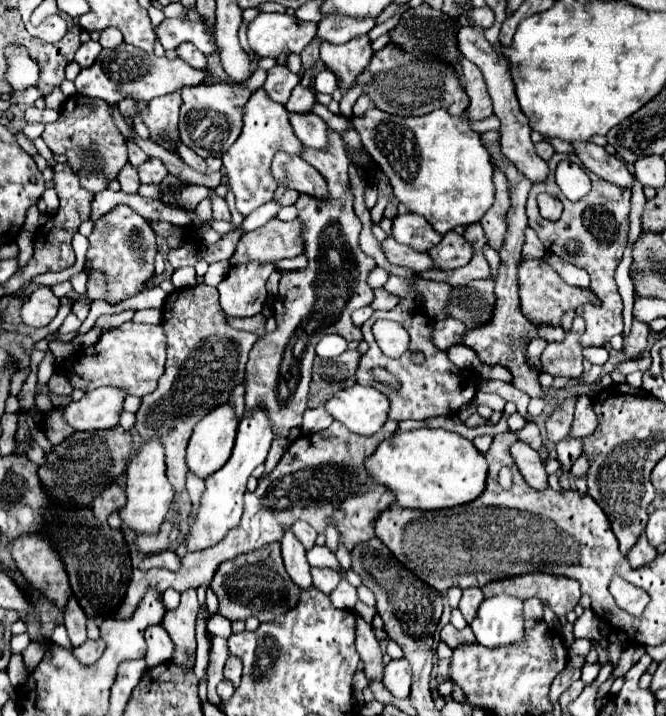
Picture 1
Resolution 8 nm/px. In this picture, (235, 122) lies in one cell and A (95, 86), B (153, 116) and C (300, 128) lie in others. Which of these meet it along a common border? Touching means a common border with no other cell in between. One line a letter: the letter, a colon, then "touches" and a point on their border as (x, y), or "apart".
A: touches (192, 86)
B: touches (179, 131)
C: apart

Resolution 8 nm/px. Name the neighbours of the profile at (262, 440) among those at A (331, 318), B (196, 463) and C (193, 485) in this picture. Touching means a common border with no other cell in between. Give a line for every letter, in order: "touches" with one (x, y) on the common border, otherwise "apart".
A: touches (266, 417)
B: touches (231, 451)
C: touches (199, 497)

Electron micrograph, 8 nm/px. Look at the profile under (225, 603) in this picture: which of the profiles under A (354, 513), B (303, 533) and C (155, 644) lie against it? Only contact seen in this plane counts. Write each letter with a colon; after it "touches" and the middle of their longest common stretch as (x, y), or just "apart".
A: touches (239, 555)
B: apart
C: apart

